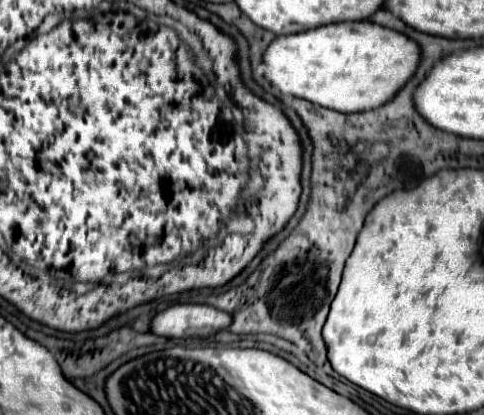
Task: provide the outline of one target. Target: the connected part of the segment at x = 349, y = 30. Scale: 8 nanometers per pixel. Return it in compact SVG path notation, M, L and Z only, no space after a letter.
M365 20L333 22L299 34L275 36L263 52L263 72L269 84L287 96L303 98L317 106L331 108L337 112L361 112L361 110L373 110L373 106L381 106L381 102L393 98L393 94L415 72L419 64L419 54L421 50L413 40L379 24L371 24Z

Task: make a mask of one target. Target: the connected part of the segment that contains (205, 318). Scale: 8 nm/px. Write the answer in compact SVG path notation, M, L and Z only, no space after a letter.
M173 304L159 312L149 328L165 338L205 338L229 326L229 314L209 304Z

